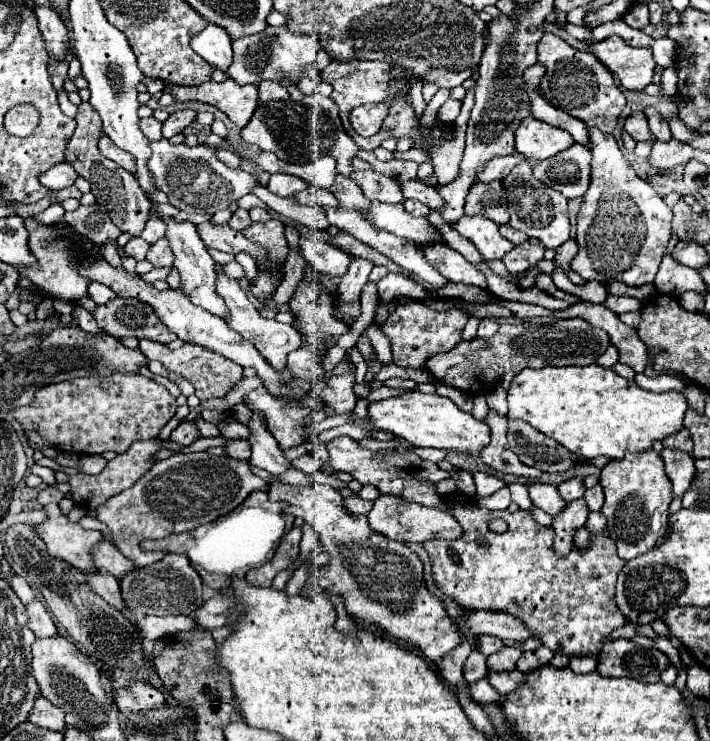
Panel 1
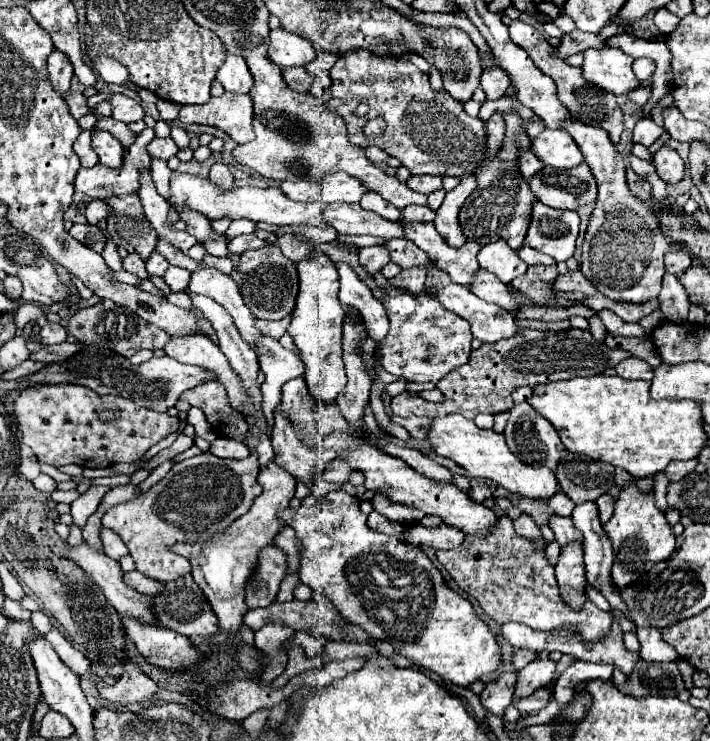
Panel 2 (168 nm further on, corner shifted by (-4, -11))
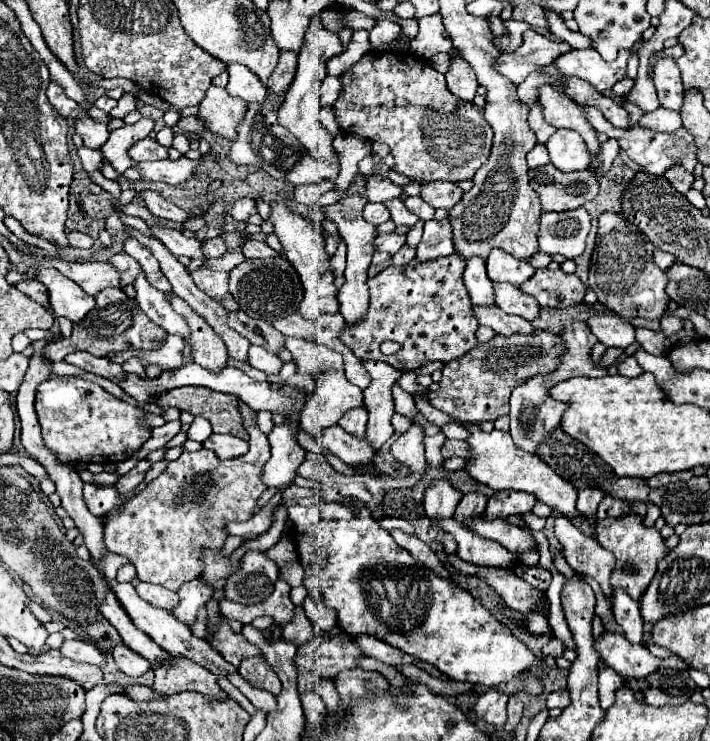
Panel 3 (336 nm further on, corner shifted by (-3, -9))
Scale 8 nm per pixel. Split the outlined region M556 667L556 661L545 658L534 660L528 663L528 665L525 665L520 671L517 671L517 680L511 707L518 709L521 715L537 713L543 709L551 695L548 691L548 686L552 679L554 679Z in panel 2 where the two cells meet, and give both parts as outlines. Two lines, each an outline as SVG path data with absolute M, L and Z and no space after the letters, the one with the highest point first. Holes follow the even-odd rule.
M552 659L534 660L517 671L517 680L513 698L523 698L533 691L550 685L556 671L556 661Z
M547 687L533 691L530 695L515 699L511 702L511 707L515 707L520 711L521 715L537 713L545 707L551 693Z

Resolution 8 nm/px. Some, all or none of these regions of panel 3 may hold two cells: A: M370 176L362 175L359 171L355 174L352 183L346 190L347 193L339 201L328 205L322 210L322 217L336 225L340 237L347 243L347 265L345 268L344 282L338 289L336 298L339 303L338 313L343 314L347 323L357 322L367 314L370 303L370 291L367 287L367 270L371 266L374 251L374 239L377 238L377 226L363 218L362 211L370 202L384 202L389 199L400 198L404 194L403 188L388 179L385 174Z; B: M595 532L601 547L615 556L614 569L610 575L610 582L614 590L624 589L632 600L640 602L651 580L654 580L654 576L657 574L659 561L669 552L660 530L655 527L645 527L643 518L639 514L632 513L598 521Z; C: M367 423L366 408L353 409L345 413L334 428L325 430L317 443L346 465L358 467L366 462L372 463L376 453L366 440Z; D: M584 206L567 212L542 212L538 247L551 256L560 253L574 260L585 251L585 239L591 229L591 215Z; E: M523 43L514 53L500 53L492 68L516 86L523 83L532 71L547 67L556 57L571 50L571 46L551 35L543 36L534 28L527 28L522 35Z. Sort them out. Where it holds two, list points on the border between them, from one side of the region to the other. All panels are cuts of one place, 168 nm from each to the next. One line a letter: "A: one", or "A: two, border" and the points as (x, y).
A: two, border (366, 176), (365, 196), (370, 201)
B: one
C: two, border (338, 426), (358, 439), (365, 438)
D: one
E: one

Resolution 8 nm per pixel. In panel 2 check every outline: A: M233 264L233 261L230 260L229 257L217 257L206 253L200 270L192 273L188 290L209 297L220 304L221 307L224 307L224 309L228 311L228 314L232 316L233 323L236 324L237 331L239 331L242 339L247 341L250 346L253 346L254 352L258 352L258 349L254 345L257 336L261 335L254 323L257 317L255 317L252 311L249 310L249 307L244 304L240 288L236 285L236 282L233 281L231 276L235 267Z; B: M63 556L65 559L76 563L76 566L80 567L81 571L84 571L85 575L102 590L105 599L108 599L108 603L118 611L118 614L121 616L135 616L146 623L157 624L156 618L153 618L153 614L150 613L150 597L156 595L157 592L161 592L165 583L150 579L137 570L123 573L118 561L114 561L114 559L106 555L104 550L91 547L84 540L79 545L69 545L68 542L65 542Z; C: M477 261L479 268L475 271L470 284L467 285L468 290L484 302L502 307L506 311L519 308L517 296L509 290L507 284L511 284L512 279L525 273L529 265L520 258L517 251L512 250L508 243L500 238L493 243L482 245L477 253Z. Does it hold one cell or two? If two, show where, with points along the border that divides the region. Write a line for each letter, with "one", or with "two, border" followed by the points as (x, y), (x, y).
A: two, border (203, 262), (208, 266), (214, 266), (230, 276)
B: two, border (123, 573), (122, 580), (126, 584), (149, 597)
C: two, border (479, 268), (492, 272), (506, 284)

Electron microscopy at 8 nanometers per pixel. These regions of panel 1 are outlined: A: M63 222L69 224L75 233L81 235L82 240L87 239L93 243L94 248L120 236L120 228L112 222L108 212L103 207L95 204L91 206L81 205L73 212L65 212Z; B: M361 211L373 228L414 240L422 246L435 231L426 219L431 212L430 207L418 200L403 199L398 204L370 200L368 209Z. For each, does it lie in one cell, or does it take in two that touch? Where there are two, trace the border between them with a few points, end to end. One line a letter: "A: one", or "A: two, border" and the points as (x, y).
A: one
B: two, border (401, 203), (412, 215), (425, 217)

